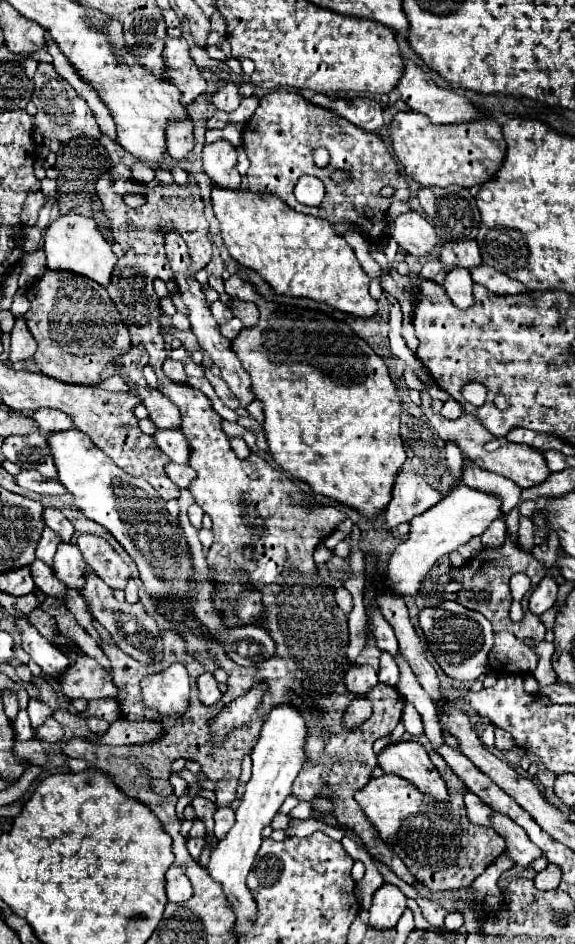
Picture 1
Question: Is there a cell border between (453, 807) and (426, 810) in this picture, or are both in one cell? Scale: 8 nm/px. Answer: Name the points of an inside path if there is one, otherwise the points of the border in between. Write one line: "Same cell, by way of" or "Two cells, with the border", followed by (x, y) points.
Same cell, by way of (439, 811)

